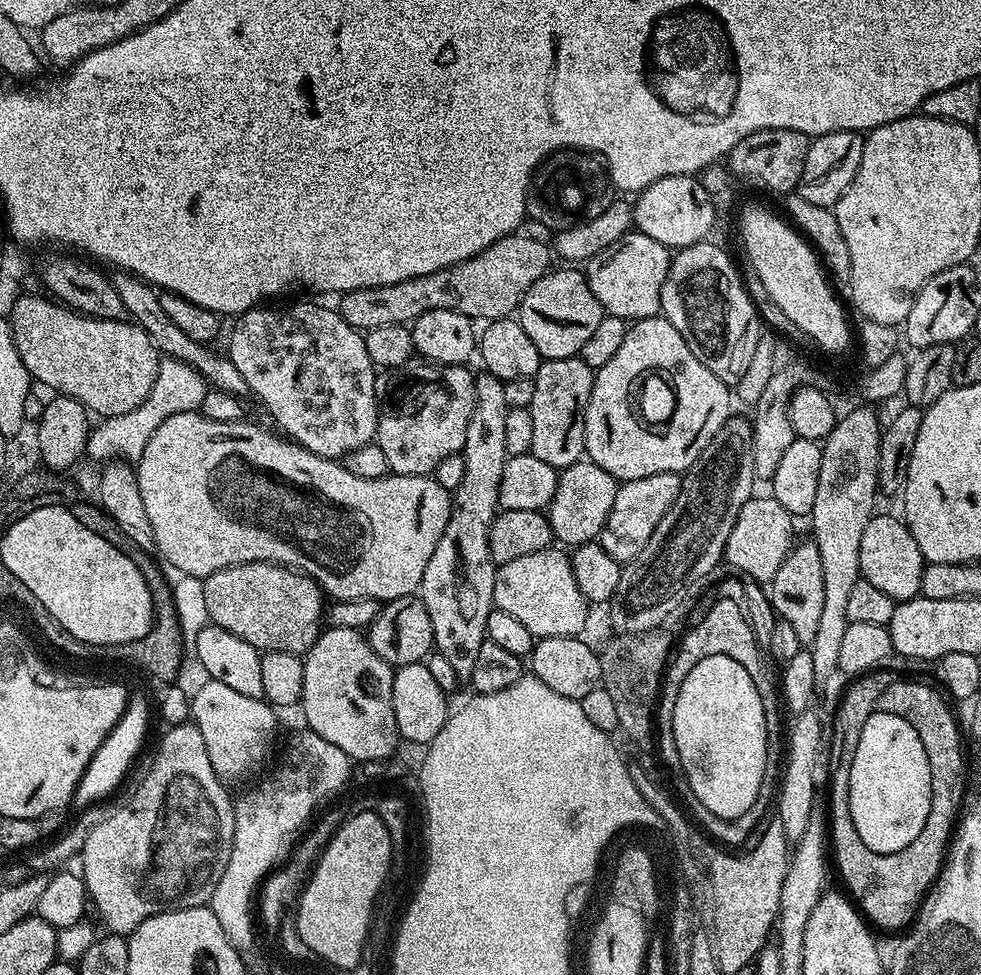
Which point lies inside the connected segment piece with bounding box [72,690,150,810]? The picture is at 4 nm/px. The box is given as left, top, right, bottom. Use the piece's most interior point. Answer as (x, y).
(120, 749)

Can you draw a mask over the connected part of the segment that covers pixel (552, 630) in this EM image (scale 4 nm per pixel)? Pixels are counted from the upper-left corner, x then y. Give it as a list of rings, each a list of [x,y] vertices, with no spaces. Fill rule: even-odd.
[[[553,546],[543,548],[514,562],[499,565],[494,578],[494,605],[506,610],[518,622],[526,625],[526,630],[534,638],[545,636],[580,636],[588,624],[590,605],[582,598],[578,582],[574,582],[572,561],[567,551]]]

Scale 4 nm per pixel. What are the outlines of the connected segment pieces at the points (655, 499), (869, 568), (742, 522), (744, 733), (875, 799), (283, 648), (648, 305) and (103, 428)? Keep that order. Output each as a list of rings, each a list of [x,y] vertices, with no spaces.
[[[674,472],[650,474],[646,478],[623,481],[616,489],[614,506],[610,506],[610,514],[606,518],[603,530],[600,531],[598,543],[610,554],[610,558],[621,562],[633,560],[646,542],[650,542],[650,534],[658,530],[658,522],[666,518],[666,510],[678,498],[681,477]]]
[[[873,515],[872,521],[862,533],[862,550],[860,551],[860,574],[870,582],[870,586],[878,586],[882,594],[890,594],[894,601],[914,600],[920,595],[922,574],[926,561],[922,550],[918,550],[918,542],[914,542],[914,534],[910,534],[908,525],[899,515]]]
[[[770,494],[753,495],[751,500],[738,510],[738,520],[734,522],[734,530],[730,530],[730,538],[724,547],[724,560],[732,568],[741,572],[741,577],[749,576],[752,580],[772,581],[782,562],[792,551],[792,524],[794,517]]]
[[[722,654],[702,658],[678,690],[672,725],[678,746],[676,760],[695,797],[718,818],[736,819],[746,814],[754,806],[763,774],[770,766],[762,698],[756,695],[746,670]]]
[[[877,710],[866,719],[850,769],[848,805],[854,818],[854,830],[858,830],[862,842],[866,842],[866,846],[878,854],[894,854],[910,846],[910,842],[922,834],[926,814],[930,814],[930,763],[926,760],[917,730],[910,726],[906,718]]]
[[[263,560],[223,568],[203,577],[203,581],[209,621],[222,630],[230,630],[230,634],[242,638],[242,642],[250,642],[250,646],[254,646],[261,654],[265,652],[307,654],[320,637],[322,625],[326,620],[326,597],[318,585],[303,572],[296,572],[293,568],[283,568],[281,564]]]
[[[630,230],[618,238],[618,242],[610,242],[606,250],[594,254],[594,258],[587,261],[586,275],[590,290],[594,290],[594,298],[598,298],[607,315],[635,322],[660,312],[662,286],[671,264],[670,249],[662,246],[662,242],[654,242],[654,238],[646,234]]]
[[[161,359],[158,366],[158,378],[154,386],[150,386],[150,394],[146,394],[146,402],[130,414],[121,416],[110,416],[99,421],[100,425],[91,429],[88,437],[87,455],[93,456],[99,462],[107,461],[109,458],[119,458],[125,462],[135,462],[140,459],[142,450],[146,450],[146,442],[174,414],[183,412],[195,412],[200,407],[202,398],[210,391],[210,385],[204,381],[202,374],[190,366],[186,366],[181,360]]]

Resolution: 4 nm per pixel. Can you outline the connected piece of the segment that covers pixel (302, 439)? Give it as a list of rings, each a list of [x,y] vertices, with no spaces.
[[[288,304],[285,308],[268,307],[272,306],[257,306],[251,308],[249,312],[239,313],[235,317],[234,323],[236,325],[233,326],[232,333],[228,336],[226,355],[230,362],[234,362],[238,374],[242,374],[242,378],[246,378],[246,386],[249,393],[253,397],[256,395],[264,403],[265,410],[276,419],[277,426],[275,425],[275,427],[287,439],[300,444],[306,450],[329,458],[343,458],[348,453],[358,450],[366,444],[373,443],[376,439],[376,414],[378,411],[376,402],[378,369],[376,365],[370,362],[370,354],[366,354],[366,342],[364,341],[361,329],[350,326],[350,322],[343,320],[335,307],[323,308],[320,304]]]

